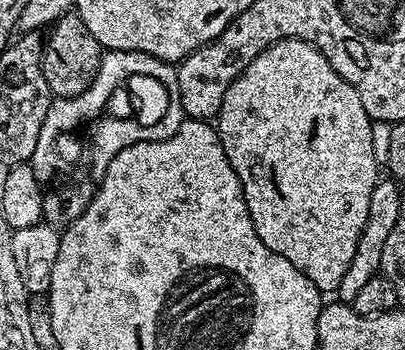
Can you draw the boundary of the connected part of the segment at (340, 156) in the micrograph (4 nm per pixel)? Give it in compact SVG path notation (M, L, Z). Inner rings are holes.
M286 38L277 44L267 46L265 52L229 84L229 92L225 92L225 100L219 109L217 129L221 148L225 148L225 156L229 156L229 164L233 164L233 172L237 172L237 180L241 180L241 188L245 196L245 204L249 208L249 216L253 220L253 228L257 228L257 236L261 236L261 244L277 256L285 256L297 272L301 272L321 292L338 291L341 284L341 276L345 276L349 263L353 260L353 252L357 252L357 240L361 240L361 232L367 223L369 216L369 196L373 196L373 188L381 181L381 164L373 156L373 128L369 112L361 105L361 96L357 96L357 88L349 84L325 60L325 56L316 46L308 42L302 42L296 38Z

